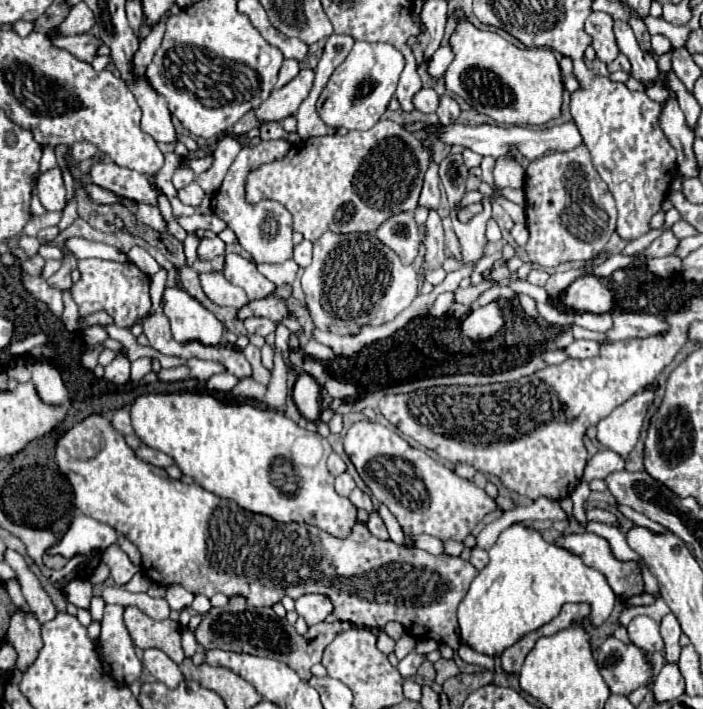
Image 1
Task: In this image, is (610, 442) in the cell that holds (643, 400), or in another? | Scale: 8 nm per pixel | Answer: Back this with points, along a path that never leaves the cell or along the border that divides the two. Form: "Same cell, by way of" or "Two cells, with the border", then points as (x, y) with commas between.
Same cell, by way of (618, 433)

